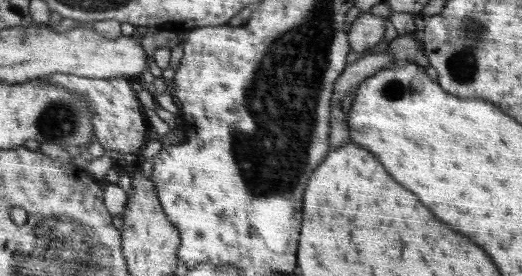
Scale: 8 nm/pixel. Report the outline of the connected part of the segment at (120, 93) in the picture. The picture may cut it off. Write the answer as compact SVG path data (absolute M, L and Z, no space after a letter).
M58 73L57 75L47 75L46 81L52 85L61 85L70 93L76 93L80 97L86 97L90 101L93 111L93 124L96 142L105 149L117 150L120 153L135 153L144 144L144 120L140 114L140 104L136 94L132 92L127 78L89 78L86 76L75 76L74 74Z

